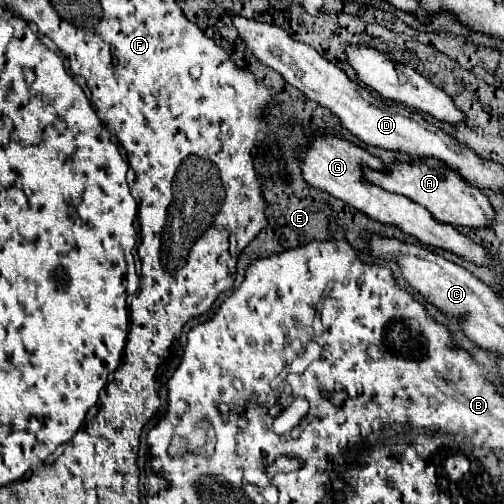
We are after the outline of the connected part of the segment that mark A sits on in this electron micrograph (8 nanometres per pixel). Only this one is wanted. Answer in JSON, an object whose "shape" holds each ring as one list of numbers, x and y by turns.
{"shape":[[425,159,425,161,413,161,413,163,393,163,387,173,381,171,363,171,365,177,379,185,385,187,391,193,399,193,403,197,409,197,417,205,425,207,435,221,449,223,453,227,489,227,495,221,495,209,491,207,487,195,483,195,479,189,473,185,467,185,457,173,447,169,437,159]]}

